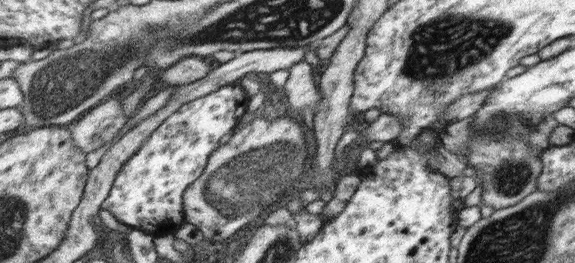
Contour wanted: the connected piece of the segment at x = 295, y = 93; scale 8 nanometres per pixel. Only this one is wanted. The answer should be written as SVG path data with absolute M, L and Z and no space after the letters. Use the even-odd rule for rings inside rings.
M305 61L296 62L288 72L282 89L287 96L290 108L300 114L302 110L310 110L314 114L321 100L321 92L312 79L311 66Z

